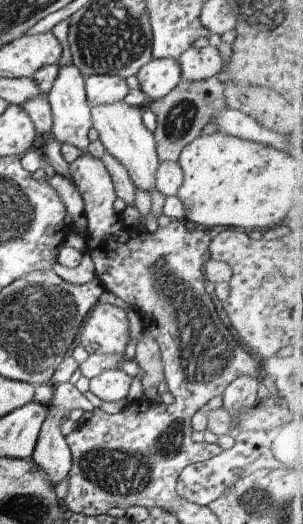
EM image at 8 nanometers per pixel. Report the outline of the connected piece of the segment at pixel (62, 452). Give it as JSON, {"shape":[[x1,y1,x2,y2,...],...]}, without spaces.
{"shape":[[52,404,42,425,32,460,47,474,53,486,69,475,72,468,72,455,61,432,61,426,69,416]]}

